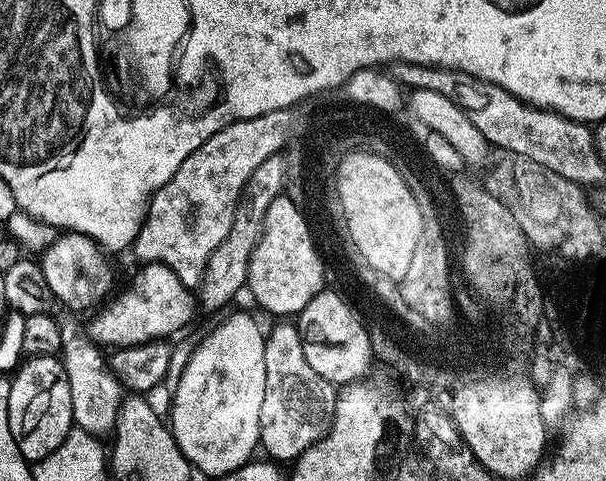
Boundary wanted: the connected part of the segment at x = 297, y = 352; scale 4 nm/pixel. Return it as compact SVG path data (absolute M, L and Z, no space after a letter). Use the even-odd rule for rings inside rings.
M277 321L273 328L268 328L265 336L265 348L263 349L263 365L265 366L265 388L263 389L263 409L259 409L259 433L261 434L260 446L270 460L296 461L301 454L311 445L315 445L329 431L333 424L335 413L335 401L338 388L328 383L311 364L303 353L303 341L301 334L297 332L297 324L293 321Z

